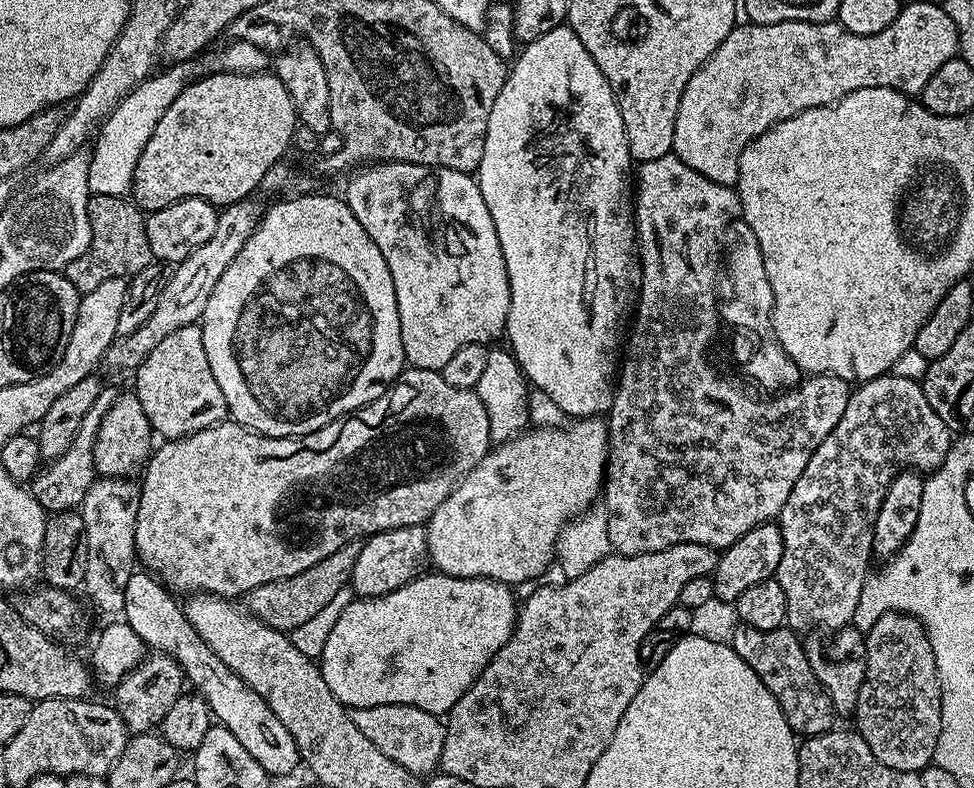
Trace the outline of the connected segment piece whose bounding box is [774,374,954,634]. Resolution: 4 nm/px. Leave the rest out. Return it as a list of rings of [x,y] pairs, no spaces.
[[[889,374],[887,376],[879,376],[873,380],[866,380],[859,386],[851,389],[848,401],[846,402],[846,414],[842,414],[838,426],[834,426],[834,430],[830,430],[830,434],[826,434],[822,446],[818,446],[818,450],[814,450],[810,462],[806,462],[806,470],[802,470],[802,478],[798,478],[798,482],[794,482],[794,490],[790,490],[790,498],[786,498],[786,506],[782,506],[780,511],[778,523],[782,530],[782,562],[778,562],[778,570],[774,578],[780,583],[782,590],[786,590],[786,606],[788,607],[787,627],[797,634],[805,634],[804,632],[810,631],[811,628],[839,630],[852,624],[854,610],[858,610],[860,595],[870,575],[868,563],[874,560],[872,550],[874,522],[878,518],[878,510],[882,506],[882,498],[886,498],[886,490],[890,486],[890,482],[899,472],[905,470],[915,470],[921,474],[935,472],[936,469],[944,465],[946,454],[952,448],[954,434],[946,426],[946,422],[942,422],[942,418],[938,418],[938,414],[934,414],[934,406],[930,406],[930,402],[926,402],[923,383],[919,379],[911,380],[908,376],[896,375]]]

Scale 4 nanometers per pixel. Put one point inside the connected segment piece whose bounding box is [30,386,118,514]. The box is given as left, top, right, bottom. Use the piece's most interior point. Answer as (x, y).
(61, 486)

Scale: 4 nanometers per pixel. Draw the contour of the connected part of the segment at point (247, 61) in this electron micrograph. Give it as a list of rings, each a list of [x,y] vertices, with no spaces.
[[[232,40],[225,48],[217,52],[205,51],[191,60],[177,60],[169,63],[165,72],[157,71],[143,80],[137,88],[132,89],[112,113],[106,117],[94,136],[96,149],[91,149],[88,160],[88,191],[91,195],[110,194],[127,197],[132,190],[134,166],[138,166],[138,158],[142,158],[142,150],[146,150],[146,142],[150,142],[150,134],[154,134],[154,126],[162,119],[162,114],[170,110],[170,102],[186,90],[195,80],[203,76],[211,76],[214,72],[263,72],[269,67],[269,53],[263,52],[250,42]]]

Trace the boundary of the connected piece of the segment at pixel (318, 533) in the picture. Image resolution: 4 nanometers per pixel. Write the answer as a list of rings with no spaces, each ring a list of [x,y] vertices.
[[[414,367],[401,372],[396,383],[386,394],[382,394],[382,398],[339,416],[334,422],[305,436],[263,436],[261,432],[253,432],[243,424],[215,424],[177,440],[164,440],[161,448],[159,445],[149,455],[148,462],[142,469],[144,480],[142,479],[136,519],[136,555],[147,571],[155,574],[169,589],[177,593],[206,592],[213,596],[240,598],[266,582],[274,582],[274,576],[281,580],[294,574],[302,574],[302,570],[310,570],[310,566],[322,562],[322,558],[330,558],[334,550],[346,546],[346,542],[351,540],[367,538],[398,526],[427,525],[434,510],[438,510],[438,506],[446,502],[448,495],[460,485],[461,478],[474,470],[478,462],[482,462],[493,444],[486,407],[479,401],[479,396],[473,389],[450,386],[450,382],[446,382],[446,378],[442,378],[439,371],[431,372]]]

